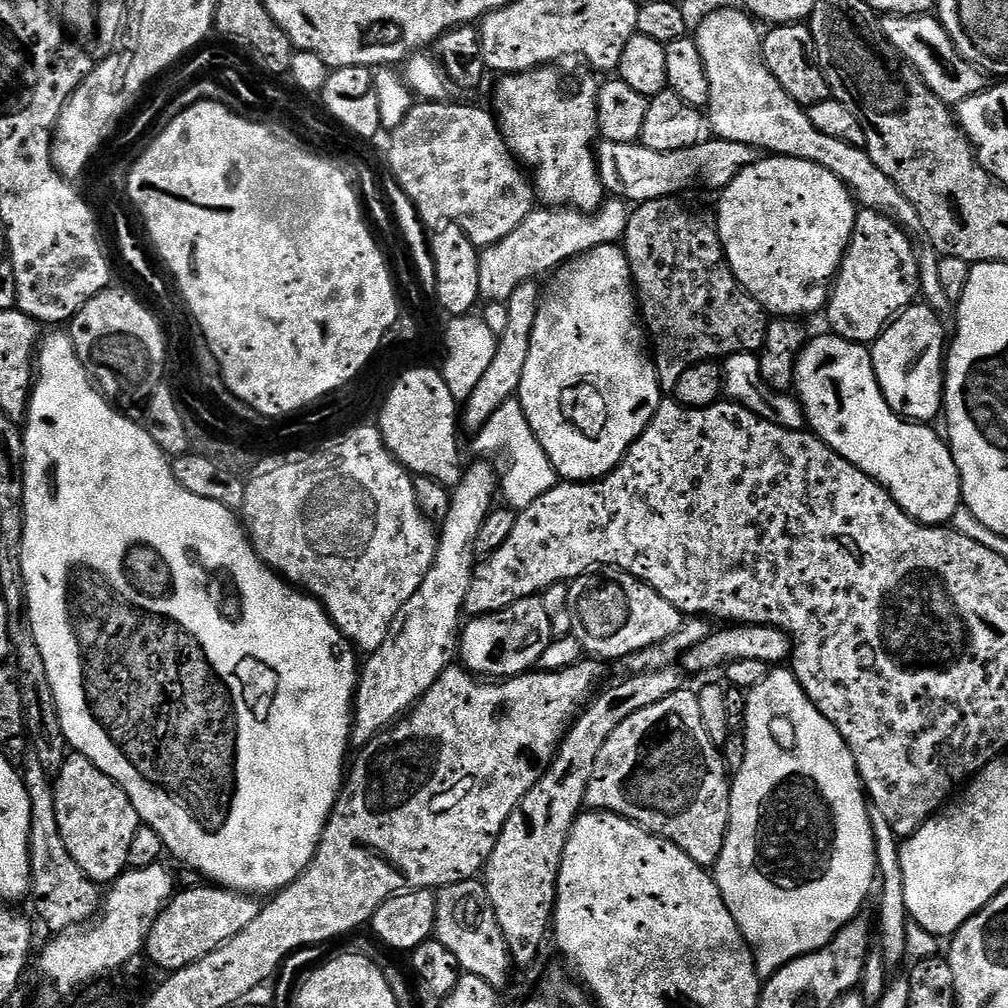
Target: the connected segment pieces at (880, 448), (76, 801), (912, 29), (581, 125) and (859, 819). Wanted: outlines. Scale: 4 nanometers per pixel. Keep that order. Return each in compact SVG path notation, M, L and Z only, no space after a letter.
M835 334L827 335L813 335L796 363L794 392L804 407L807 427L846 462L858 466L862 474L881 484L910 518L920 524L947 525L962 504L962 482L947 439L941 433L939 436L935 427L909 422L890 407L878 386L872 353L865 345L852 344Z
M79 754L66 756L64 765L55 773L52 789L58 830L62 830L62 842L66 842L70 858L97 884L111 885L128 868L130 842L134 842L134 834L142 823L126 790L114 778L102 774L90 758Z
M885 15L882 20L886 38L900 52L900 56L930 86L938 98L949 106L961 104L966 98L984 91L986 74L982 69L975 68L954 46L950 34L940 25L935 15L894 16Z
M541 66L528 72L501 75L491 107L508 149L530 173L537 201L549 208L594 212L606 199L594 151L598 140L596 95L600 84L592 76L564 80L558 69Z
M780 666L769 671L758 686L754 686L747 693L748 705L744 708L744 726L742 733L746 742L746 760L739 773L732 780L730 794L730 822L726 842L722 846L722 854L714 866L714 879L734 922L740 927L744 941L752 949L752 957L756 959L756 970L761 977L767 978L775 974L782 966L794 962L800 956L817 952L836 937L842 926L861 915L864 899L872 888L872 879L877 879L877 864L875 852L875 838L871 830L871 820L866 799L864 785L860 782L860 775L852 757L852 751L846 746L842 734L822 713L816 709L814 702L802 690L796 681L796 676L787 667Z

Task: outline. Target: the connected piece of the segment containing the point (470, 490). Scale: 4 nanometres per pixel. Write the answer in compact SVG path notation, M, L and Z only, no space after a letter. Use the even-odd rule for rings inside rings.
M468 464L460 485L452 492L452 505L450 514L446 514L443 524L438 528L436 542L436 557L432 568L426 574L422 586L414 590L410 602L398 610L382 646L374 650L363 661L358 672L356 681L356 698L352 705L352 739L351 743L356 746L369 744L379 732L392 727L412 705L418 703L438 682L438 678L453 663L458 652L458 633L462 628L462 613L464 612L464 599L472 585L474 571L474 549L478 530L482 530L482 522L486 522L489 512L494 507L492 499L498 496L498 472L495 472L488 464Z

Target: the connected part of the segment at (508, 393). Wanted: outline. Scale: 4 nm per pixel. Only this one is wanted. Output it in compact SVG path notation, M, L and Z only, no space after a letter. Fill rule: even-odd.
M527 280L514 294L510 294L508 299L508 319L506 330L496 341L494 350L494 362L490 362L486 374L482 374L482 379L478 381L478 386L474 389L474 394L463 401L462 404L462 424L469 428L472 434L480 431L489 418L507 400L513 399L519 393L522 382L522 370L526 370L526 358L530 355L530 334L534 334L534 318L538 318L540 301L542 299L542 288L539 288L536 280Z

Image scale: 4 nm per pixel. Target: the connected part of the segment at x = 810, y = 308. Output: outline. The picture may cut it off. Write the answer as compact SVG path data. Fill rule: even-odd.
M768 154L763 158L757 158L750 166L746 166L746 170L742 170L742 174L738 174L738 178L731 180L722 189L719 196L720 217L715 217L714 223L716 231L720 234L720 241L724 247L728 265L732 267L732 273L738 278L740 285L747 292L752 293L753 298L762 305L765 312L776 318L808 318L811 312L816 312L819 308L821 311L827 305L829 298L829 293L825 289L836 279L836 272L840 268L840 263L846 254L848 243L854 230L858 205L850 189L830 170L826 170L814 162L806 162L805 160L790 158L789 156L773 156Z

